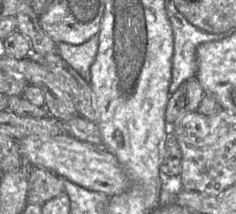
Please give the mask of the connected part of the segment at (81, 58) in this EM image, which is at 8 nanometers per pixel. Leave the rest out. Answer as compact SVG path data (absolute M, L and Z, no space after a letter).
M95 35L80 45L58 43L57 53L70 65L80 76L91 85L90 68L97 55L99 37Z

